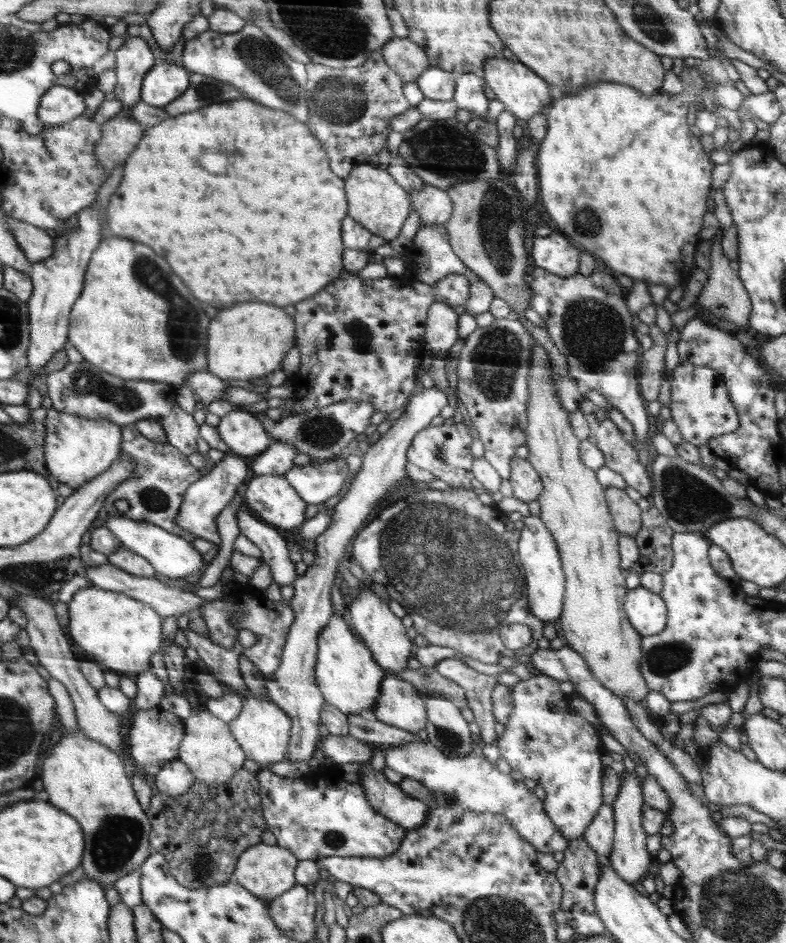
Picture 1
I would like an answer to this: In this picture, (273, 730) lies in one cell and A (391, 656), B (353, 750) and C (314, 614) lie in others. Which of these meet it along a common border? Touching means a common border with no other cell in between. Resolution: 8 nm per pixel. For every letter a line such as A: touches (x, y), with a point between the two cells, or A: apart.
A: apart
B: apart
C: touches (290, 736)

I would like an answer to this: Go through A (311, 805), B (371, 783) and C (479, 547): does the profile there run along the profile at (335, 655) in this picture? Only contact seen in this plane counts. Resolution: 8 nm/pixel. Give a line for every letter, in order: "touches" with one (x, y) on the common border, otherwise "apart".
A: apart
B: apart
C: apart

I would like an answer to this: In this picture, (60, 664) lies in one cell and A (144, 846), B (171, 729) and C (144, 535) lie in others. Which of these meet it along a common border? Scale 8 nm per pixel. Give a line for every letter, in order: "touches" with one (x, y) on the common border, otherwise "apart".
A: touches (109, 749)
B: touches (131, 757)
C: apart

